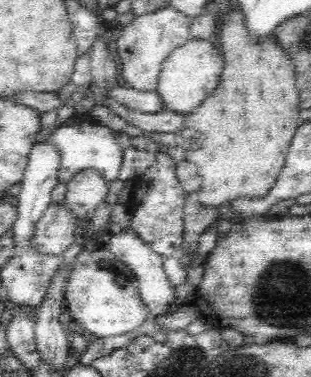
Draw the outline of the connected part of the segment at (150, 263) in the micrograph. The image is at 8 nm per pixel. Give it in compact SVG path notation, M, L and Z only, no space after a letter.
M115 229L105 239L103 247L110 250L135 276L139 300L145 306L145 312L150 318L161 317L161 315L167 315L173 311L176 305L175 301L177 301L177 289L163 270L164 259L155 254L135 233L127 229Z

